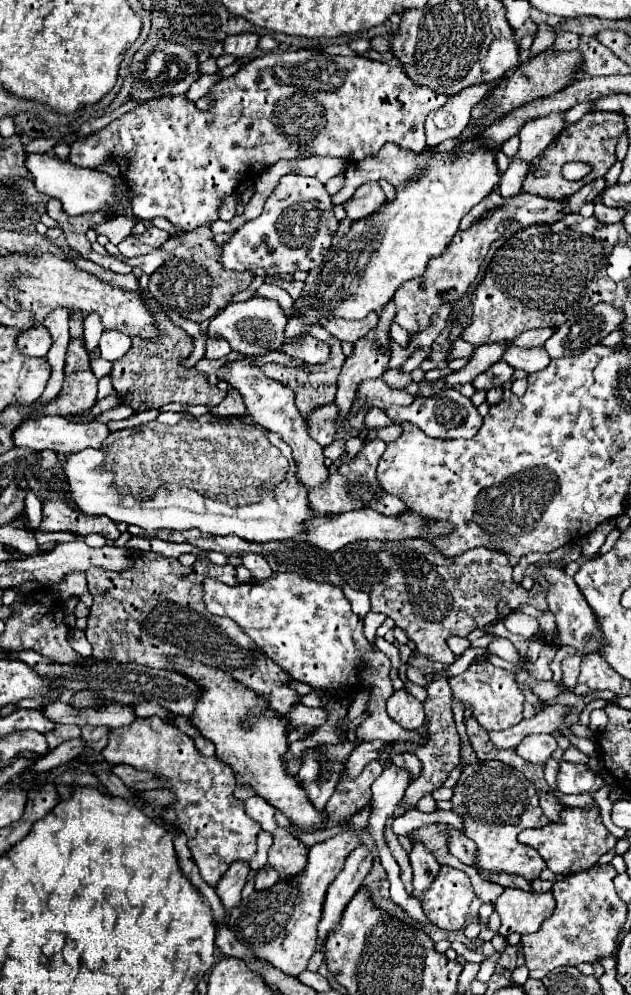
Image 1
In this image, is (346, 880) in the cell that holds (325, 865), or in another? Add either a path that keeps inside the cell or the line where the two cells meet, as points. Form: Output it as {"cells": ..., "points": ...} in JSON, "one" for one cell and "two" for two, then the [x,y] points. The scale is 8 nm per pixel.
{"cells":"two","points":[[319,946],[317,943],[317,931],[322,919],[322,910],[328,888],[342,871],[348,854],[362,844]]}

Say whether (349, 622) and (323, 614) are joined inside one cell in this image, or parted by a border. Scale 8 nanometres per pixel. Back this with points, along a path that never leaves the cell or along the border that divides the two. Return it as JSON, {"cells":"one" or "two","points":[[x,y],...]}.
{"cells":"one","points":[[336,618]]}

